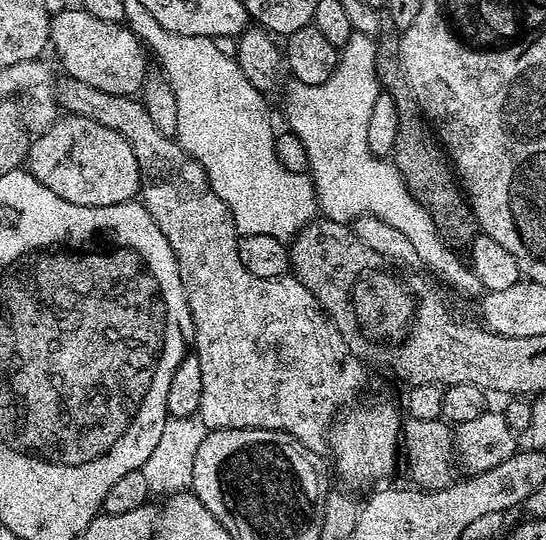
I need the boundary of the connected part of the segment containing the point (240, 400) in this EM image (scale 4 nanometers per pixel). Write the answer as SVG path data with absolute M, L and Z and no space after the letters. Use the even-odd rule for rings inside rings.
M65 75L57 80L55 88L57 106L63 112L90 117L94 121L98 121L100 125L106 125L107 128L122 133L122 137L126 137L130 141L130 145L134 149L134 157L138 157L142 202L145 209L150 213L150 217L154 217L158 229L162 229L166 241L170 241L170 249L178 261L178 273L182 277L182 289L188 302L190 331L191 334L192 331L196 334L194 353L198 357L198 365L202 365L202 401L200 402L198 417L204 423L204 426L209 431L221 431L222 429L266 429L267 431L281 431L297 439L304 446L305 451L311 453L313 456L319 457L323 451L325 454L330 447L330 428L333 426L337 416L341 414L340 407L345 406L344 408L347 408L353 402L351 399L359 393L360 386L364 383L365 368L352 357L346 358L345 363L340 363L339 357L335 355L332 349L331 341L328 340L328 329L330 333L330 327L326 322L324 310L318 305L314 293L310 293L310 289L306 289L306 285L302 285L302 281L298 281L296 276L291 273L281 275L279 279L254 277L254 273L250 273L246 269L246 265L242 265L242 261L238 261L238 241L240 240L240 235L234 225L234 217L230 213L228 206L222 201L222 197L218 197L218 193L212 191L207 173L198 165L188 165L192 167L156 167L159 165L160 159L164 159L168 155L169 140L162 133L158 133L157 127L150 122L150 117L147 115L144 104L139 98L104 93L102 90L95 89L94 86L90 86L84 81L79 81L77 78L70 78Z

